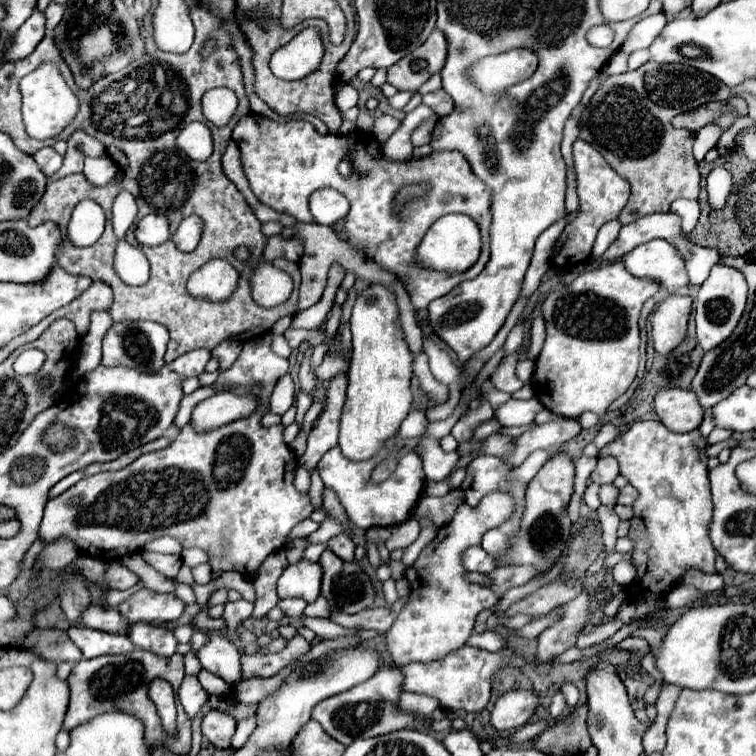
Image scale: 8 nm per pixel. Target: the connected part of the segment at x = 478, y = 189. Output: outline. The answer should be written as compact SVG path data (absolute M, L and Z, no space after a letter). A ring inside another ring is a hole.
M249 114L239 120L233 130L233 140L241 150L241 160L245 174L249 178L255 196L281 214L293 216L297 222L313 222L309 214L309 194L319 188L335 188L345 194L351 202L351 214L345 222L343 238L351 240L355 248L361 248L369 258L379 262L383 268L391 270L395 276L405 276L409 280L409 296L415 310L425 310L429 302L445 296L453 286L463 280L475 278L489 260L489 226L491 226L491 188L485 186L471 170L465 158L457 152L433 152L419 160L407 162L387 162L379 150L377 140L371 134L351 132L349 136L327 134L321 136L305 120L273 122L263 116ZM349 158L355 172L351 178L343 178L337 172L337 164ZM405 184L431 184L431 194L413 200L405 206L399 216L393 216L393 198ZM461 212L471 216L483 236L483 252L475 266L461 274L425 269L415 264L417 246L423 240L427 228L445 214Z

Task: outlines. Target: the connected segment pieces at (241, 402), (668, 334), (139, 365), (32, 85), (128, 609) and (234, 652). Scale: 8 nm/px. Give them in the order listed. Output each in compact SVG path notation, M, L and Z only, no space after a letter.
M219 392L193 408L191 426L197 432L213 430L239 418L247 418L257 408L257 398L237 396L233 392Z
M669 296L665 298L651 318L651 336L655 352L673 352L687 334L687 322L691 314L693 300L689 296Z
M119 322L103 338L103 364L107 368L113 366L127 366L139 372L155 374L163 368L163 354L167 350L169 332L165 326L157 322Z
M41 64L35 72L21 80L21 94L23 94L23 122L27 134L35 140L49 140L59 136L79 112L77 94L65 84L63 76L53 64Z
M143 588L117 608L129 622L163 624L177 620L183 614L185 606L187 604L179 600L175 594L159 594Z
M207 634L207 642L197 652L205 670L221 676L227 684L237 684L241 680L239 650L237 646L219 634Z

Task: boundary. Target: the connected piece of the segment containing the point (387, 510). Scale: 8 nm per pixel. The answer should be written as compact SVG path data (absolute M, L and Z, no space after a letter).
M394 438L388 440L387 444L383 446L383 450L375 458L365 460L365 462L347 460L341 454L339 446L335 446L329 452L325 452L325 456L321 458L321 462L317 466L319 474L323 478L323 484L337 492L337 496L339 496L339 500L341 500L341 504L343 504L343 508L345 508L350 521L353 524L357 524L359 528L367 530L371 526L397 526L397 524L405 522L411 516L413 506L421 498L425 474L423 474L421 458L415 452L407 454L405 458L401 458L397 470L385 482L379 482L379 484L371 482L371 470L393 450L394 441Z

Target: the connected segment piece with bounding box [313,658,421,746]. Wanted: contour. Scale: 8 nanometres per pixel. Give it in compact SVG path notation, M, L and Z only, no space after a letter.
M387 658L387 664L383 664L363 684L319 702L313 708L313 720L317 720L329 736L333 736L337 742L341 742L345 746L349 746L357 738L373 738L373 736L389 734L393 730L413 728L415 720L421 720L421 718L399 710L397 700L399 700L399 694L403 692L401 690L401 682L403 682L401 672Z

